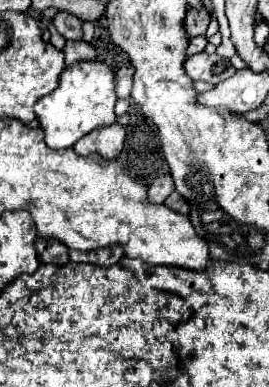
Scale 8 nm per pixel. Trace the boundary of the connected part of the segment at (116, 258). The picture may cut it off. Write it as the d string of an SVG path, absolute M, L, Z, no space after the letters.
M107 247L107 249L99 249L99 251L87 251L87 253L73 249L69 255L71 255L71 261L75 261L75 263L93 263L93 265L101 265L101 267L111 267L121 261L123 249Z

